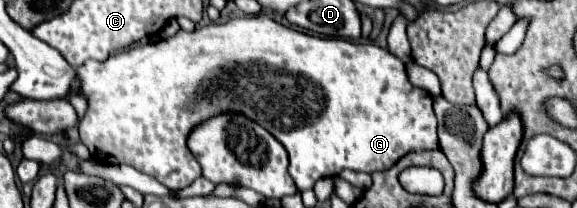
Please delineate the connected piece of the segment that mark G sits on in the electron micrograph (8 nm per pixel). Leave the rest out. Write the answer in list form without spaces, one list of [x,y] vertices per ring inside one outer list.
[[[268,16],[232,18],[224,24],[210,24],[210,26],[198,28],[194,32],[178,30],[178,34],[168,38],[168,40],[160,40],[156,44],[142,44],[142,46],[130,48],[128,52],[114,54],[104,62],[86,60],[80,68],[76,68],[76,78],[78,78],[80,84],[76,86],[74,96],[82,96],[88,102],[86,116],[80,122],[80,140],[90,150],[92,158],[102,162],[102,164],[128,164],[128,166],[136,168],[138,172],[144,172],[144,174],[156,178],[160,184],[168,186],[170,190],[188,188],[196,178],[202,176],[202,168],[200,168],[200,164],[194,164],[194,156],[188,150],[186,140],[196,126],[200,126],[206,120],[210,120],[214,116],[220,116],[220,114],[242,114],[248,120],[266,128],[286,148],[286,152],[290,156],[288,172],[294,178],[298,190],[302,190],[302,192],[312,190],[316,180],[338,176],[342,170],[374,174],[374,172],[380,172],[380,170],[388,170],[390,166],[394,166],[394,162],[398,162],[408,152],[440,148],[438,136],[436,136],[436,114],[432,110],[432,96],[426,90],[414,86],[408,80],[406,66],[400,58],[396,58],[388,50],[382,50],[382,48],[374,46],[371,42],[362,44],[344,38],[318,38],[318,36],[312,36],[312,34],[306,34],[306,32],[300,32],[300,30],[294,30],[294,28],[286,28],[286,26],[274,22]]]

